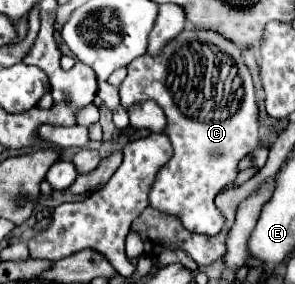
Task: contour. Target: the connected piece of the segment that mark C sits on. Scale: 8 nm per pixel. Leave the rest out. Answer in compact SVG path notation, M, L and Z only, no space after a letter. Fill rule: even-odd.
M184 29L174 41L170 41L162 55L142 55L128 65L128 75L124 79L124 85L120 87L120 99L124 107L154 99L162 107L168 121L164 135L170 139L173 153L170 161L158 171L156 181L150 189L150 207L164 215L178 217L188 231L206 235L216 235L218 231L222 231L226 219L214 205L214 197L220 189L236 181L240 159L260 145L258 103L250 71L242 59L242 51L236 45L224 41L222 35L216 35L212 31ZM214 57L220 57L228 67L208 67L208 61Z

